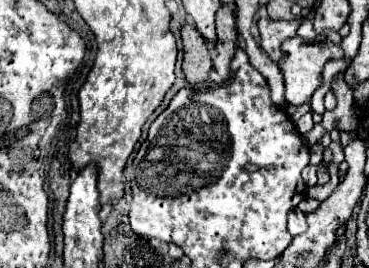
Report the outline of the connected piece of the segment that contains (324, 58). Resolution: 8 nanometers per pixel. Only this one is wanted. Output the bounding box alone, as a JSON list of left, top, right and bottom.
[280,36,344,106]

